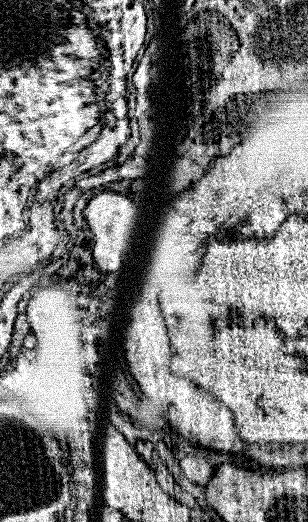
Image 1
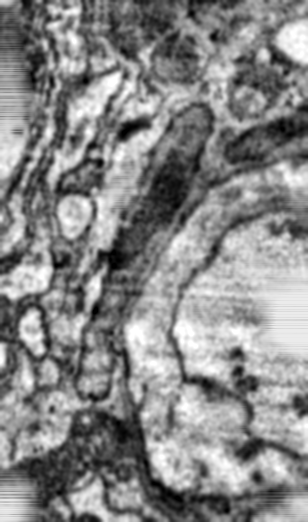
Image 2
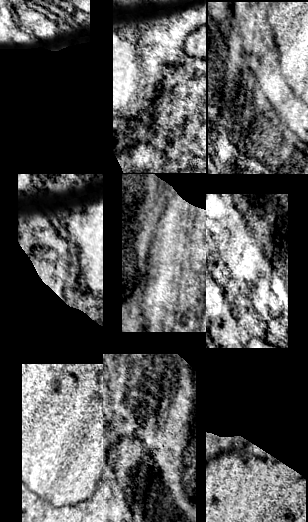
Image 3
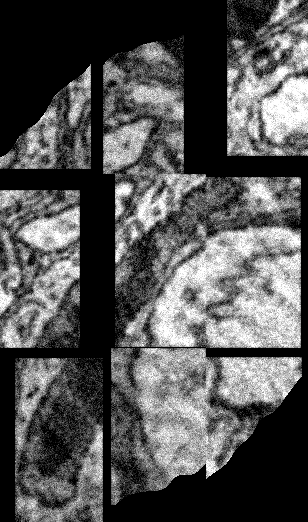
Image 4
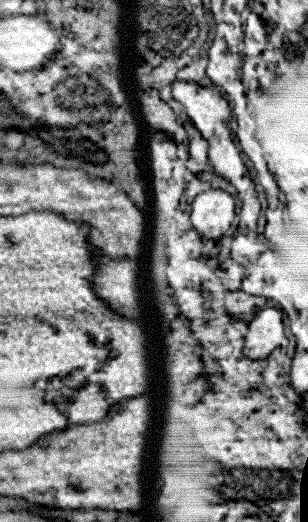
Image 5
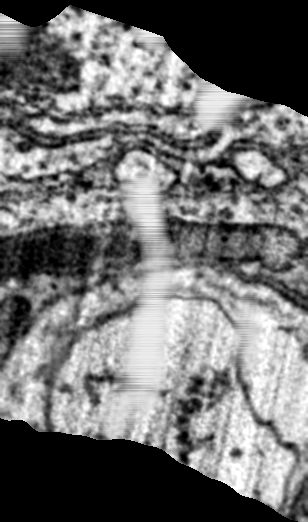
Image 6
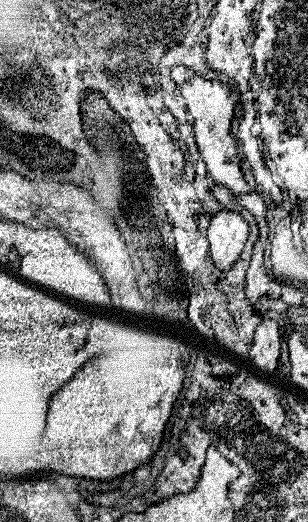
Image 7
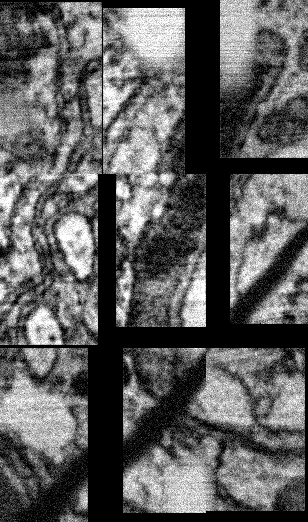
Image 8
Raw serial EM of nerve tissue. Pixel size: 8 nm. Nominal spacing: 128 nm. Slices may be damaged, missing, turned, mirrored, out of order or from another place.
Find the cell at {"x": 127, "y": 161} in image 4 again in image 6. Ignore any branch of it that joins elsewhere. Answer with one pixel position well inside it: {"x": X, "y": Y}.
{"x": 255, "y": 165}

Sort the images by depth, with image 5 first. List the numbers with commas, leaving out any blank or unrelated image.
5, 2, 7, 6, 3, 8, 1, 4

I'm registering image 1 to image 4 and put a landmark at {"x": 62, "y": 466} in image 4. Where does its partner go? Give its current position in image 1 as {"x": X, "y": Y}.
{"x": 220, "y": 45}

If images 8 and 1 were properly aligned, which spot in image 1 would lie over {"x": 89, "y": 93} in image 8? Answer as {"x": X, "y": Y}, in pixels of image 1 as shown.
{"x": 132, "y": 91}

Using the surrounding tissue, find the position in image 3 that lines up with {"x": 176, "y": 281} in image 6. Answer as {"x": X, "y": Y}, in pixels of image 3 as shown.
{"x": 289, "y": 111}

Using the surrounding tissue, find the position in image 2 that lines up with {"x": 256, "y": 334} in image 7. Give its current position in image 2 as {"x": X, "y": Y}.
{"x": 42, "y": 315}

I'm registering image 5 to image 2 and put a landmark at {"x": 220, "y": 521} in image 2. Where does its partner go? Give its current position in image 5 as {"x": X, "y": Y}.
{"x": 106, "y": 520}

